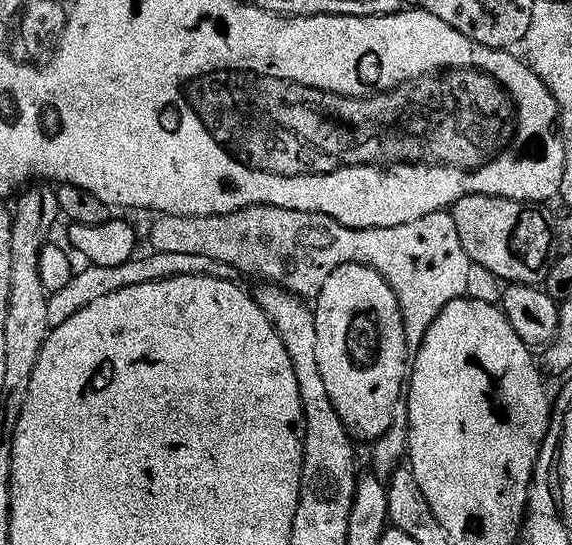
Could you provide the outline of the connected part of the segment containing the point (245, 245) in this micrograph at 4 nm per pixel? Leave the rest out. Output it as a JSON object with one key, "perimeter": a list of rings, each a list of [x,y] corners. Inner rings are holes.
{"perimeter":[[[254,205],[253,207],[242,209],[229,215],[213,215],[212,217],[168,217],[166,215],[159,215],[154,220],[155,222],[151,225],[150,246],[154,252],[164,253],[165,255],[205,255],[205,259],[217,259],[217,263],[229,263],[229,267],[239,270],[240,274],[243,275],[247,275],[247,273],[260,273],[264,277],[262,279],[264,282],[277,285],[281,289],[286,289],[288,293],[293,293],[295,296],[304,299],[318,297],[321,287],[325,287],[325,279],[329,279],[329,275],[333,275],[333,271],[337,271],[337,267],[364,265],[373,271],[377,271],[377,275],[381,275],[381,279],[385,279],[385,283],[389,283],[389,287],[393,287],[393,295],[397,295],[397,303],[401,307],[403,326],[405,327],[407,356],[411,359],[419,354],[421,343],[425,339],[429,327],[433,327],[437,315],[441,315],[441,311],[445,311],[445,307],[449,307],[449,303],[453,303],[459,297],[467,296],[468,272],[472,263],[465,251],[465,247],[461,247],[461,235],[457,235],[455,218],[447,211],[425,215],[413,223],[401,223],[401,227],[377,227],[376,229],[350,229],[341,223],[337,223],[337,219],[329,219],[329,215],[310,213],[309,211],[289,211],[281,207],[273,207],[272,205]]]}

